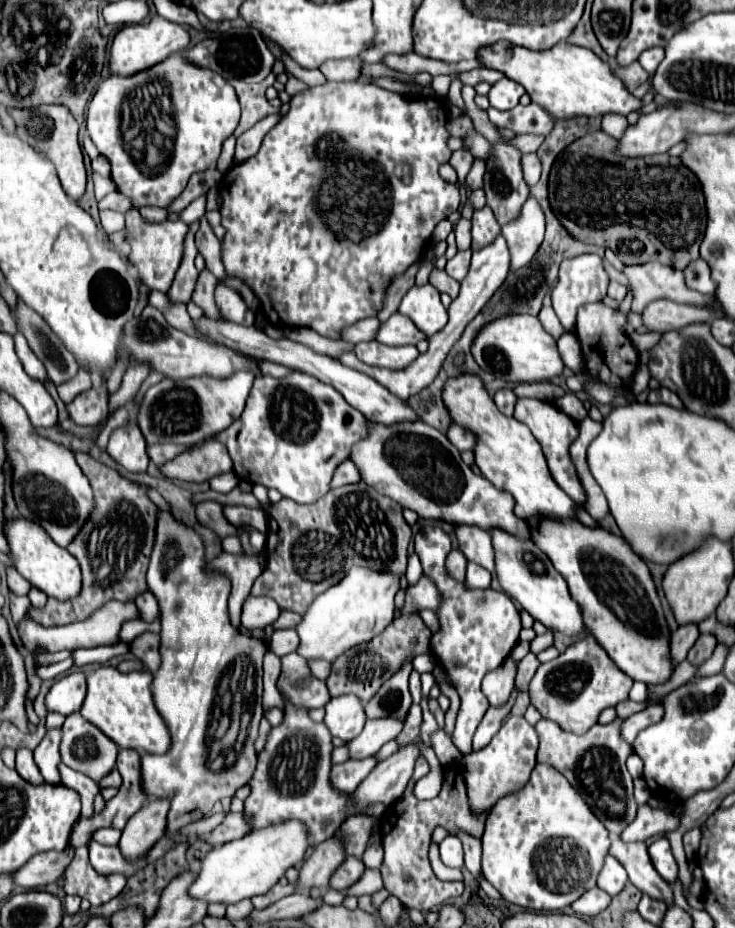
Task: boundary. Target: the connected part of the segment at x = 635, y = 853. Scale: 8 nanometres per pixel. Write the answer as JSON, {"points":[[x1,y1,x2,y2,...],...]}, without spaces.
{"points":[[615,837,609,847,609,855,613,855,621,865,625,867,629,881,643,893,663,899,667,905,673,905,673,895,671,895,671,885,659,877,655,871,649,855,647,855,647,845,641,841,635,843,625,843,621,837]]}

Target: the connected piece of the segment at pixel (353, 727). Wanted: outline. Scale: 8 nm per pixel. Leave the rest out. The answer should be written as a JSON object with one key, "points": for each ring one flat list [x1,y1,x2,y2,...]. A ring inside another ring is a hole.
{"points":[[355,695,335,697,325,705,325,725,333,737,343,739,345,743,355,739,365,725,363,703]]}

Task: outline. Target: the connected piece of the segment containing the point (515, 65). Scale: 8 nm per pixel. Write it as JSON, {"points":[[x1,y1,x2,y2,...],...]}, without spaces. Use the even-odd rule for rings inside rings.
{"points":[[561,41,549,51,529,51,523,47,497,43,479,53,479,61,485,67,505,73,517,81,531,95,533,103,539,103,555,117,603,117,607,113,619,113,627,117,631,111,641,109,641,99,629,93,627,85,599,59,591,49,577,47]]}

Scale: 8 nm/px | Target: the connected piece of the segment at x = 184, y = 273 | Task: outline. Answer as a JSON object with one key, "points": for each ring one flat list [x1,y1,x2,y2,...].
{"points":[[193,223,189,227,189,235,185,239,185,255,183,255,183,261,181,261,179,273,175,275,173,285,171,285,169,293,167,293,169,303,189,303,191,301,191,295,193,295,193,289,195,289,195,279,199,277,199,271,193,265,193,259,197,255,197,247,193,243,193,235,195,235,197,227,199,227,199,223]]}

